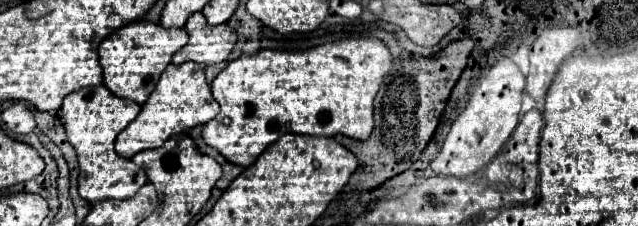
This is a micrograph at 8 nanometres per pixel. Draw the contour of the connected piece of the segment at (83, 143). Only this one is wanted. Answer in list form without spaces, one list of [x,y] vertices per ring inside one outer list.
[[[103,84],[93,88],[81,88],[71,92],[63,102],[63,124],[69,142],[77,150],[79,158],[79,194],[87,202],[101,202],[105,198],[131,198],[147,182],[143,168],[133,160],[123,158],[115,152],[115,136],[139,114],[139,104],[133,100],[117,98]]]

